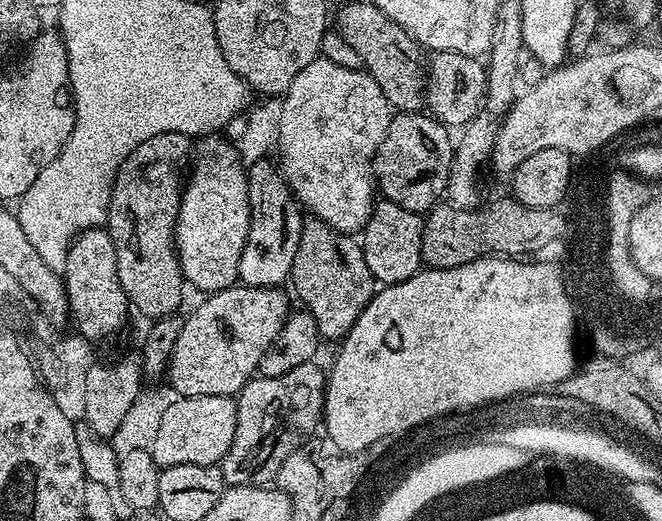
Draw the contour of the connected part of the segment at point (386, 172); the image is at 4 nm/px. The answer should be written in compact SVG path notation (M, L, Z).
M397 111L376 151L374 184L379 195L411 212L424 214L437 207L436 199L445 195L452 169L454 140L448 135L445 125L423 111Z

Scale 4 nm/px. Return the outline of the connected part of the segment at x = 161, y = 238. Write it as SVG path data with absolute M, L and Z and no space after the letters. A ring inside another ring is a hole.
M181 132L154 134L154 138L146 138L146 142L139 144L130 158L122 162L114 178L106 230L114 242L118 258L118 282L122 282L122 290L126 290L129 305L135 311L137 308L148 322L177 315L181 311L180 303L184 300L186 281L180 265L180 254L176 250L176 219L180 213L180 196L184 192L193 156L193 137Z

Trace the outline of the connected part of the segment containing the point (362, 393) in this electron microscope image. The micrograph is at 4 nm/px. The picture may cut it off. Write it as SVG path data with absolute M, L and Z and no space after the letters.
M483 256L481 260L471 260L462 266L449 268L424 266L413 276L406 278L406 282L381 287L366 306L366 310L358 314L358 322L354 322L354 326L343 340L339 341L340 353L336 356L336 365L333 366L332 372L330 368L327 373L322 428L323 431L328 431L328 436L332 439L329 441L339 448L341 453L353 454L352 452L360 452L363 448L386 439L387 436L396 438L436 417L457 413L461 411L462 406L481 406L490 394L500 394L506 389L519 390L564 377L568 373L568 368L572 368L572 359L578 354L577 349L572 348L572 323L577 323L578 312L574 307L565 273L560 273L552 264L531 264L530 261L528 258Z

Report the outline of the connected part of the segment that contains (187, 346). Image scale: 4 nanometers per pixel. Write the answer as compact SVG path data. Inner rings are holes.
M233 286L203 297L192 313L184 316L182 334L174 342L166 373L177 397L235 397L257 375L266 350L278 338L278 330L290 315L288 300L280 288Z

